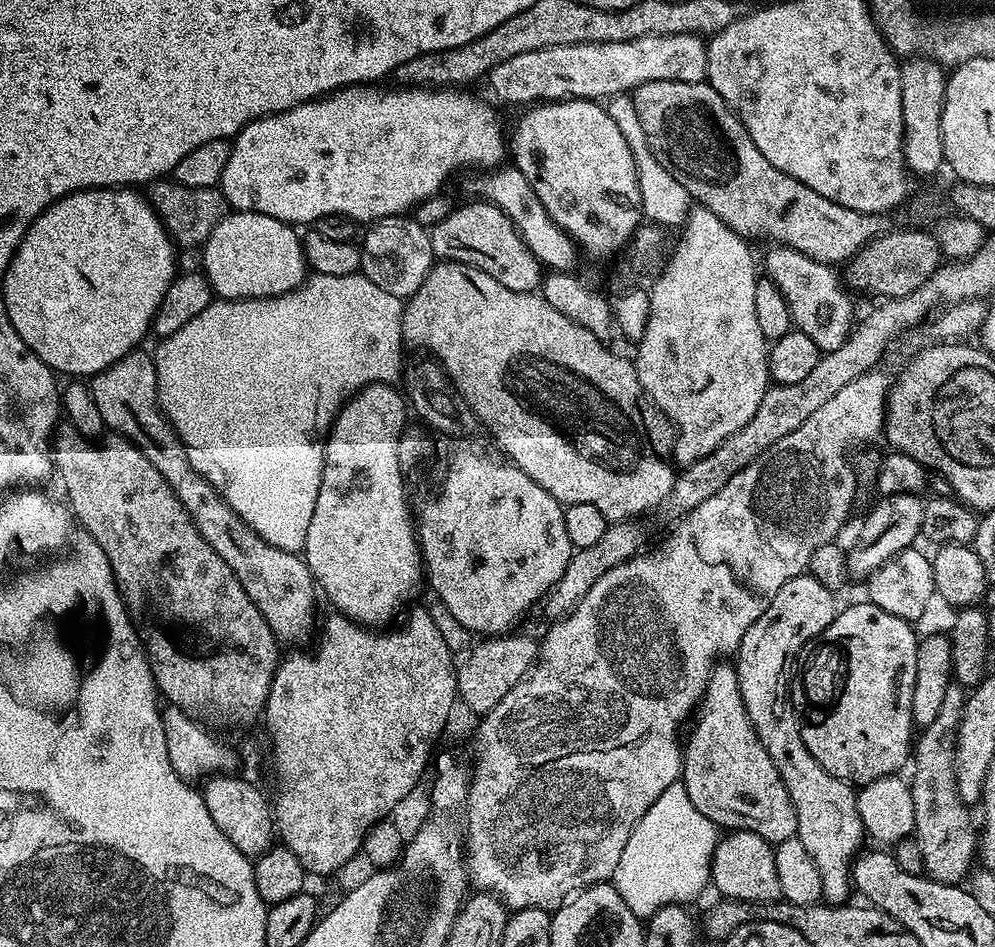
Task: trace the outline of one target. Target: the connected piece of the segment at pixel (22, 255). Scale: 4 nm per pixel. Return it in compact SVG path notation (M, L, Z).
M128 186L85 188L83 192L71 192L69 196L55 200L28 227L22 242L16 248L16 253L12 256L10 266L2 274L2 280L4 280L2 298L6 302L6 310L14 330L18 330L22 342L26 342L28 349L34 354L38 354L38 358L42 358L42 362L46 362L46 366L51 368L53 373L65 372L68 378L91 378L96 373L109 368L114 362L118 362L127 352L139 349L141 347L140 339L146 334L149 335L152 319L156 316L158 306L162 302L166 290L178 275L178 252L174 247L172 237L165 230L164 223L156 217L156 212L147 199L141 193L139 196L136 192L139 191Z

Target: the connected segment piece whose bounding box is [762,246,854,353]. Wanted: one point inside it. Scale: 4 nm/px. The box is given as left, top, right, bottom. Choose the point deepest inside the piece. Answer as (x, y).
(820, 309)

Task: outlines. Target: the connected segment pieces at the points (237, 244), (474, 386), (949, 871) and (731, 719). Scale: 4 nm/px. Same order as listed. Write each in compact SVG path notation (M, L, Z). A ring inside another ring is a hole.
M261 212L225 215L202 245L202 271L212 283L213 293L221 300L242 300L281 296L300 287L306 279L306 265L304 245L296 232L293 225Z
M457 260L436 262L433 263L420 289L413 296L407 297L402 318L402 330L405 341L411 347L413 344L416 348L425 348L428 351L425 353L435 357L458 396L460 392L461 398L468 403L465 405L473 412L477 421L483 427L484 424L488 427L489 434L496 439L497 446L501 448L499 451L516 467L521 468L526 475L534 478L534 482L538 482L538 486L542 486L542 490L549 492L560 505L595 506L597 510L602 510L602 514L610 522L628 522L633 518L640 518L636 516L658 507L659 504L661 507L667 501L676 476L674 471L672 472L673 465L671 463L668 465L656 453L656 448L652 445L651 438L648 437L648 428L644 425L644 412L640 409L642 394L635 363L629 357L627 360L626 357L611 352L605 341L590 334L590 330L578 326L578 322L566 318L566 314L558 314L558 310L554 310L554 306L550 306L550 302L546 302L543 295L536 292L510 290L502 286L498 278L490 278L490 274L478 270L473 264L460 264Z
M953 686L946 690L946 699L942 701L942 707L938 710L938 718L930 722L915 737L914 747L910 757L910 787L914 804L914 839L922 850L924 872L929 879L940 881L943 884L961 883L968 872L972 860L975 861L978 850L978 834L972 828L972 820L968 814L969 805L962 802L956 785L956 735L960 719L964 713L964 701L966 699L965 689Z
M720 662L713 668L704 691L704 699L700 701L698 711L691 721L691 728L692 733L689 736L687 733L682 744L682 783L686 786L686 794L690 794L690 802L694 802L697 807L698 814L706 814L706 818L714 821L717 827L758 834L773 846L795 836L794 802L790 798L788 787L778 774L778 766L774 766L770 754L766 754L766 746L762 746L746 714L738 686L738 674L731 663Z

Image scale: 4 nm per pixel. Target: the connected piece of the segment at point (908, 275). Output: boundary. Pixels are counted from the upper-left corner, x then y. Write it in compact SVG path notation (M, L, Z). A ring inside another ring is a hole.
M889 230L873 238L851 260L847 261L842 276L849 289L857 288L860 292L869 292L872 296L880 296L876 298L905 296L918 290L918 286L925 284L936 273L936 269L941 267L940 244L931 231L896 231L900 232Z

